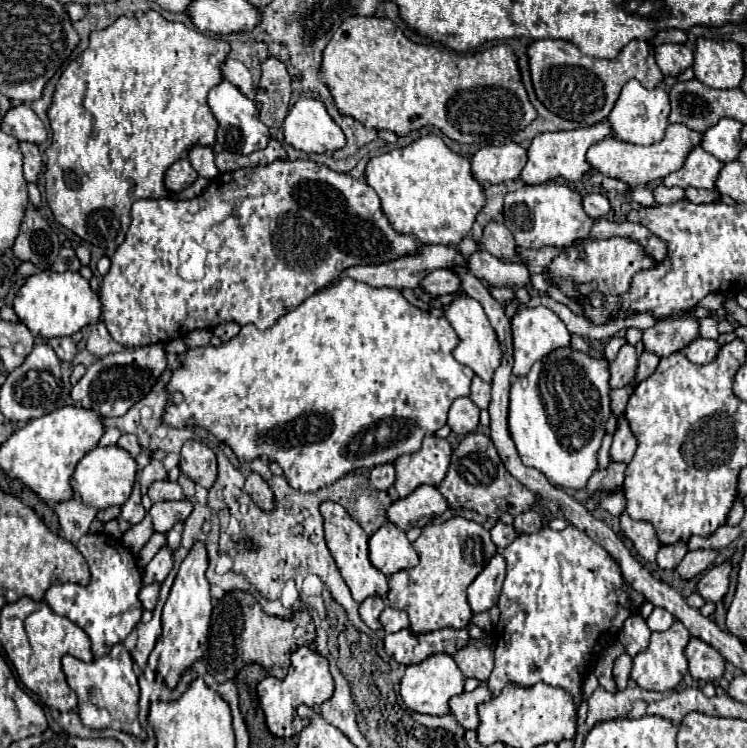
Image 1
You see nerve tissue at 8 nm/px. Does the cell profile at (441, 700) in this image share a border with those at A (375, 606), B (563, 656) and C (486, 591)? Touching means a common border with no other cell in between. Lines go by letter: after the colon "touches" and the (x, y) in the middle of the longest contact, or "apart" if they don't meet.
A: apart
B: apart
C: apart

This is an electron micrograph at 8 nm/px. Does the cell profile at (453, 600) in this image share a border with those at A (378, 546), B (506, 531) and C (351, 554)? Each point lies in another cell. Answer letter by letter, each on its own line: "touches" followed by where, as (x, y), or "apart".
A: touches (409, 568)
B: touches (492, 541)
C: touches (388, 587)

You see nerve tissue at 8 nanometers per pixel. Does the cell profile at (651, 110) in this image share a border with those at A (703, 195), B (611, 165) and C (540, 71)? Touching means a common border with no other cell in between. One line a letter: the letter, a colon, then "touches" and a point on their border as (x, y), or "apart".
A: apart
B: touches (640, 144)
C: touches (623, 87)

